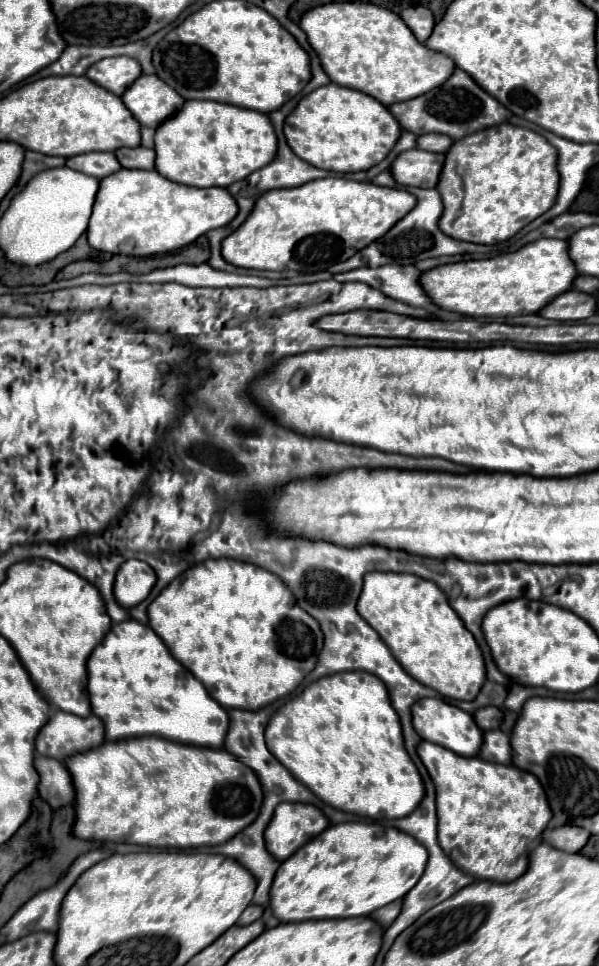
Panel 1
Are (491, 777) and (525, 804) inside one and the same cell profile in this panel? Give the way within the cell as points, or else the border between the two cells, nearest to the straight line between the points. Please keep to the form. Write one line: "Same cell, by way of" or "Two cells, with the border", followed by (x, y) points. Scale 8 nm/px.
Same cell, by way of (509, 791)

